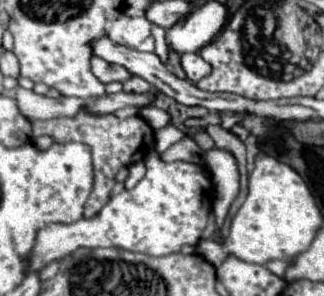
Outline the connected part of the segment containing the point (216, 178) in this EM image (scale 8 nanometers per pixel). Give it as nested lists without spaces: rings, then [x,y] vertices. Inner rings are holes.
[[[210,149],[206,153],[206,167],[214,183],[214,213],[216,213],[216,227],[220,229],[230,203],[238,195],[238,187],[240,187],[238,167],[236,167],[236,159],[222,149]]]

